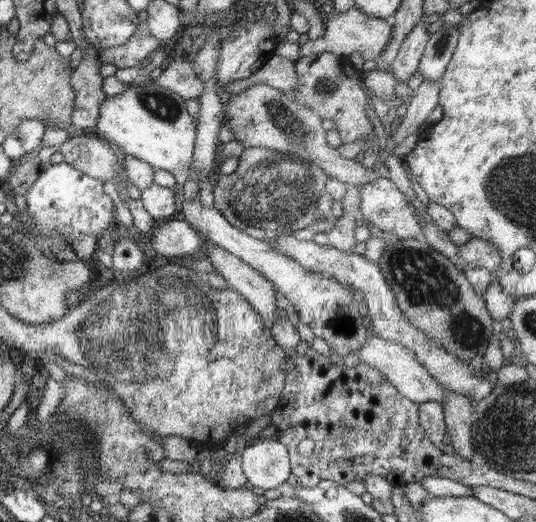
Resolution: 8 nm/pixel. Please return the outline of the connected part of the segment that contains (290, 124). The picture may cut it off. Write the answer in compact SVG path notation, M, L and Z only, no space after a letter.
M260 82L252 84L239 94L225 97L224 102L225 120L222 125L230 127L235 137L234 141L220 145L217 167L221 167L227 157L240 159L241 153L249 147L266 147L318 165L329 175L330 179L338 179L346 186L366 185L380 177L377 171L372 168L366 169L353 159L344 158L338 148L331 147L326 141L327 132L323 126L323 117L320 117L316 110L295 100L289 92Z

